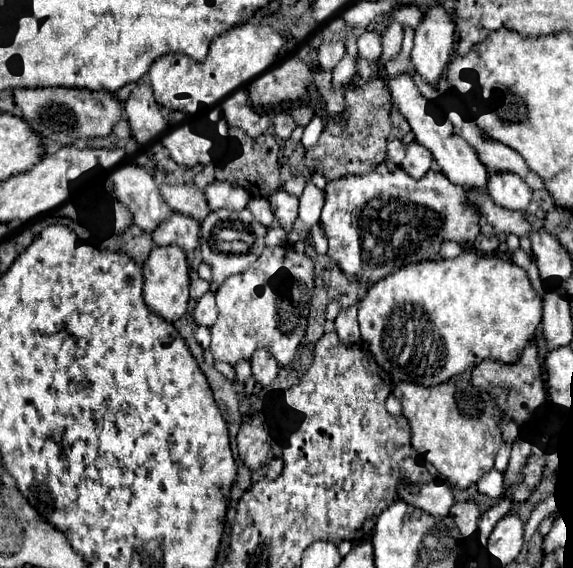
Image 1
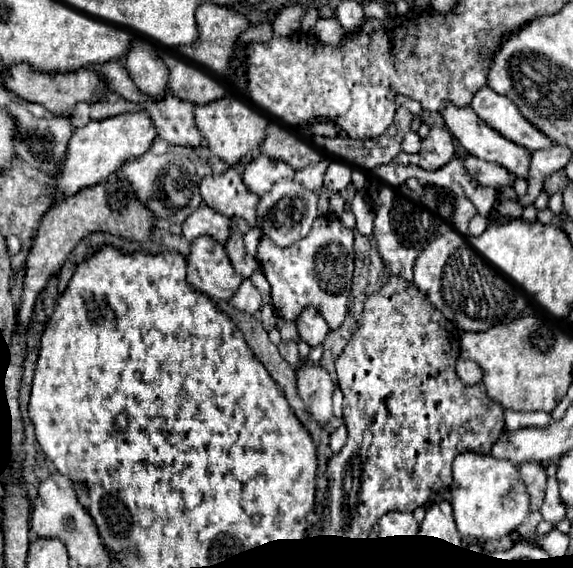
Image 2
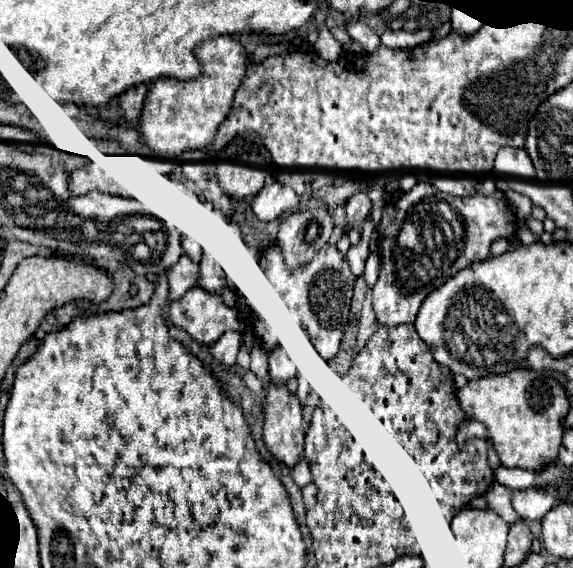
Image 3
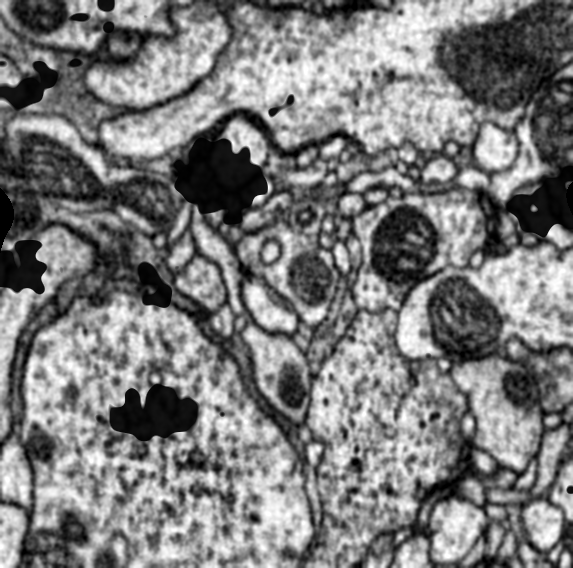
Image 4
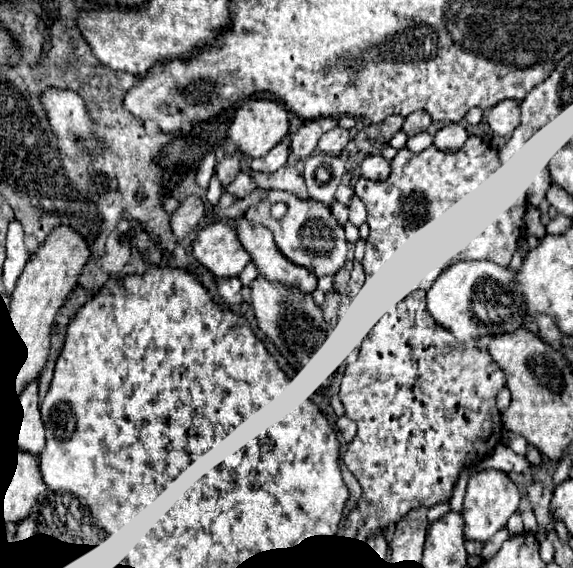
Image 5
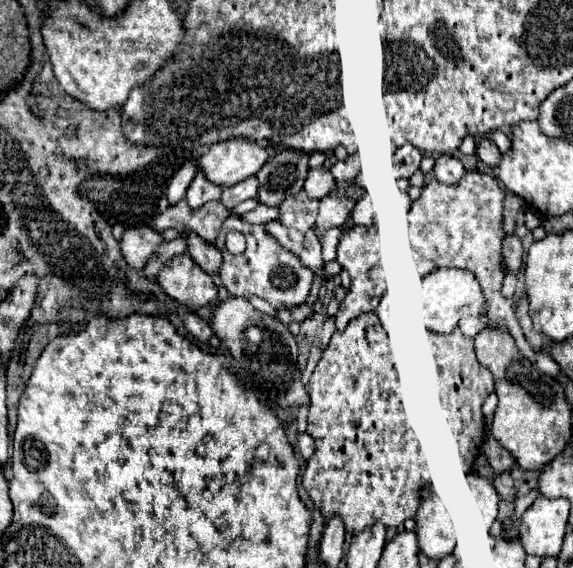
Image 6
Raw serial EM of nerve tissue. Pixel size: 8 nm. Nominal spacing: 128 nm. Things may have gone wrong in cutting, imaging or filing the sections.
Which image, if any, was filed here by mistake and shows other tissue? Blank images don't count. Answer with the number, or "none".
none

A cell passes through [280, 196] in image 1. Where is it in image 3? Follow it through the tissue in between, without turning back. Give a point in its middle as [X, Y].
[359, 208]

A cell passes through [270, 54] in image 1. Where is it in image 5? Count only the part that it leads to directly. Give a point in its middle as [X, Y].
[126, 40]

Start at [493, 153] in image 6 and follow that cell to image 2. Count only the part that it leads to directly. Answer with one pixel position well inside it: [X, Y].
[498, 112]

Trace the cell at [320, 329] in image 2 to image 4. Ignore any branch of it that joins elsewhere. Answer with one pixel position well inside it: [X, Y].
[276, 315]

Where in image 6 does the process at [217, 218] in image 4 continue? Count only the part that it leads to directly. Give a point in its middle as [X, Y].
[201, 192]

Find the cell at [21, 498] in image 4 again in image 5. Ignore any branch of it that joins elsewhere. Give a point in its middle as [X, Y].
[28, 430]

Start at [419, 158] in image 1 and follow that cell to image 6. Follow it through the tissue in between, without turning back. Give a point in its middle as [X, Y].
[448, 169]

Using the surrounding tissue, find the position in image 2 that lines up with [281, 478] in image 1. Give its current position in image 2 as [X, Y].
[349, 452]

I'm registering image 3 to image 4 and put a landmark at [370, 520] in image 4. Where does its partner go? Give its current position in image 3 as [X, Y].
[369, 554]

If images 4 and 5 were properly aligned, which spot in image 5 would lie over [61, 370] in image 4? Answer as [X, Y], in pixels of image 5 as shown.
[82, 344]

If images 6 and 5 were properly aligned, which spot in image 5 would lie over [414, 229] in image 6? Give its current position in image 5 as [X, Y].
[410, 193]

